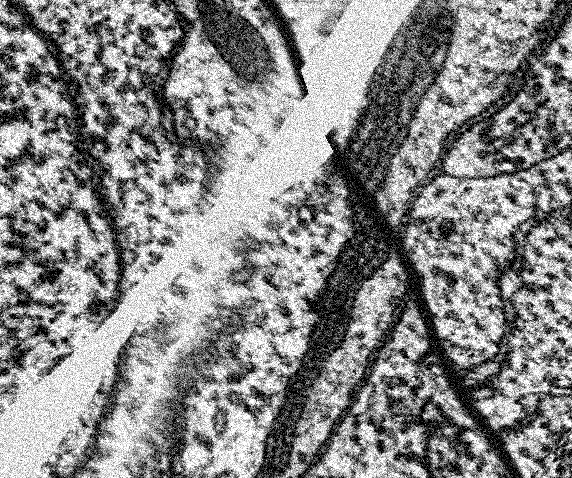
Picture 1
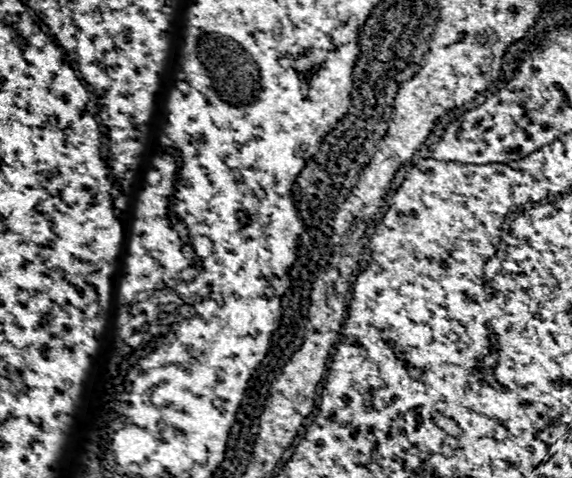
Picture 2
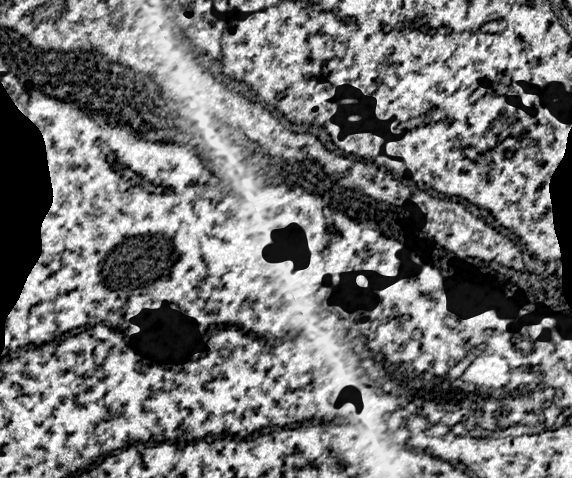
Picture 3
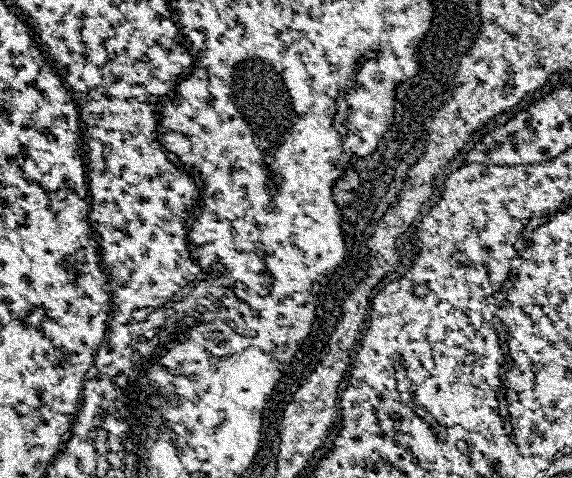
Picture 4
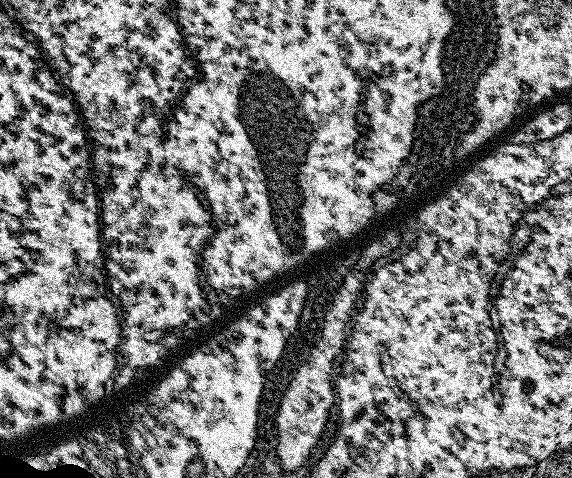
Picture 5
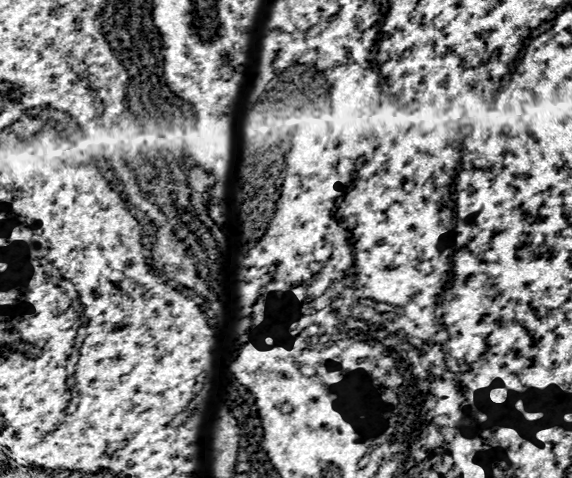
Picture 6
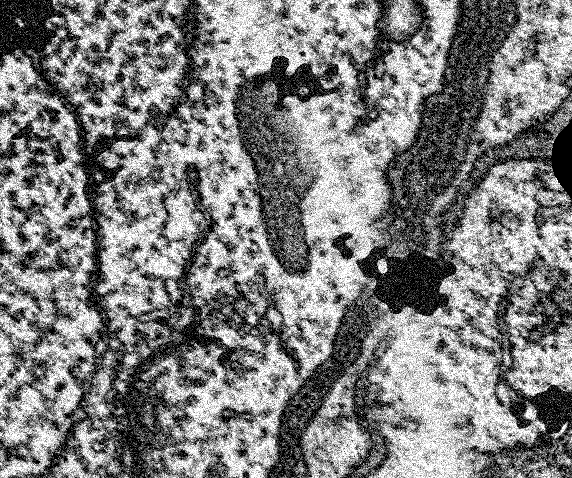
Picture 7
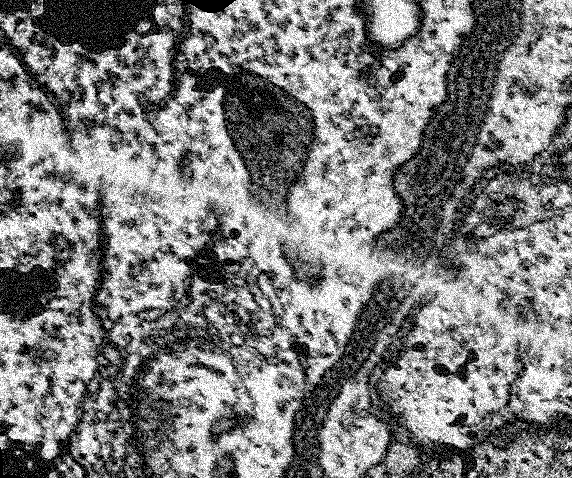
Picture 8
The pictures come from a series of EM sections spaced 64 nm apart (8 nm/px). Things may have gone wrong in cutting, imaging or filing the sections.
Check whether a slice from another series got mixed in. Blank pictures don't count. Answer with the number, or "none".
none

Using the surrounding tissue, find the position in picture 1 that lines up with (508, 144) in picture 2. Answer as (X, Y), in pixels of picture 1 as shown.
(522, 156)

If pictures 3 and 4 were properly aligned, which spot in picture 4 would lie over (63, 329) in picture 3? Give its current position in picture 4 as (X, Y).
(185, 19)

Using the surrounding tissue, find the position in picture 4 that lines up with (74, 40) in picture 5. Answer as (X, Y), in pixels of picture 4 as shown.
(69, 31)

